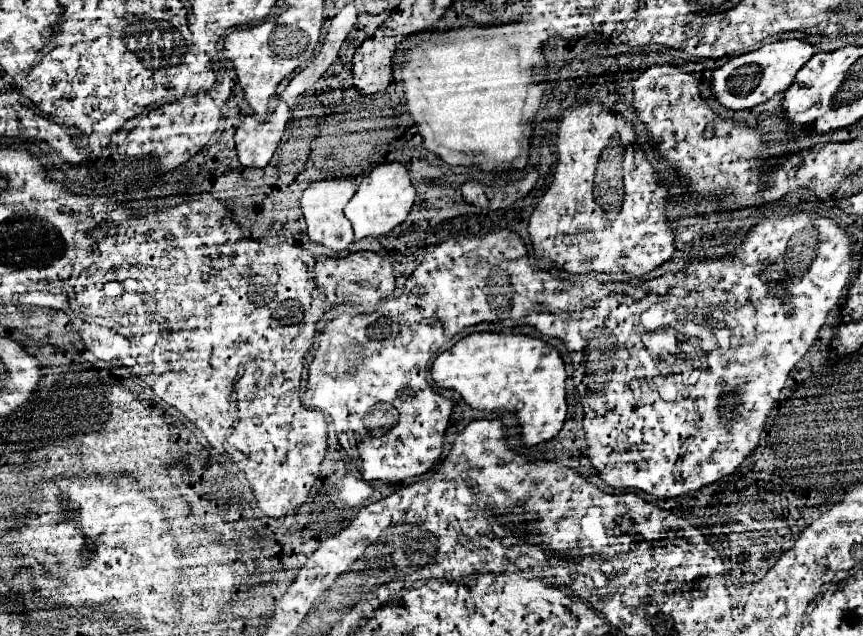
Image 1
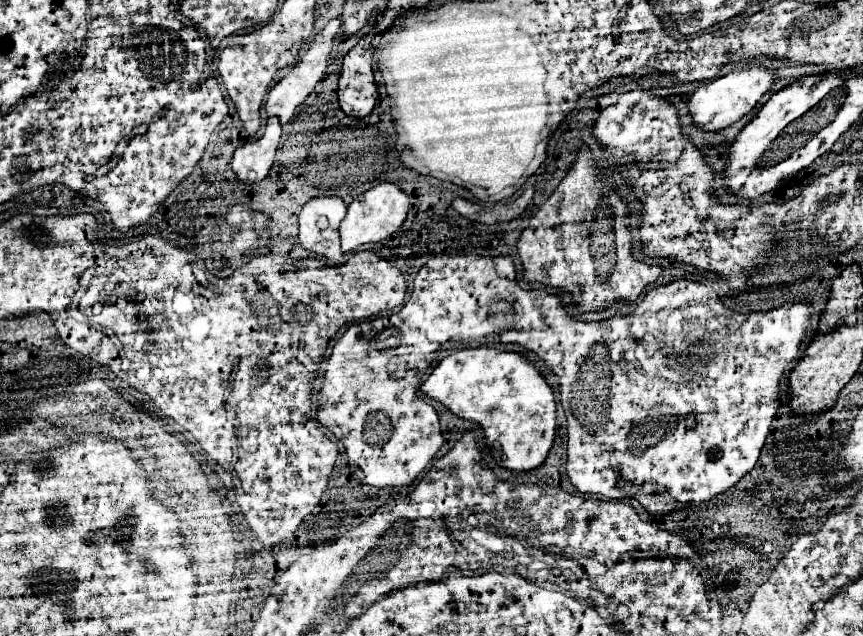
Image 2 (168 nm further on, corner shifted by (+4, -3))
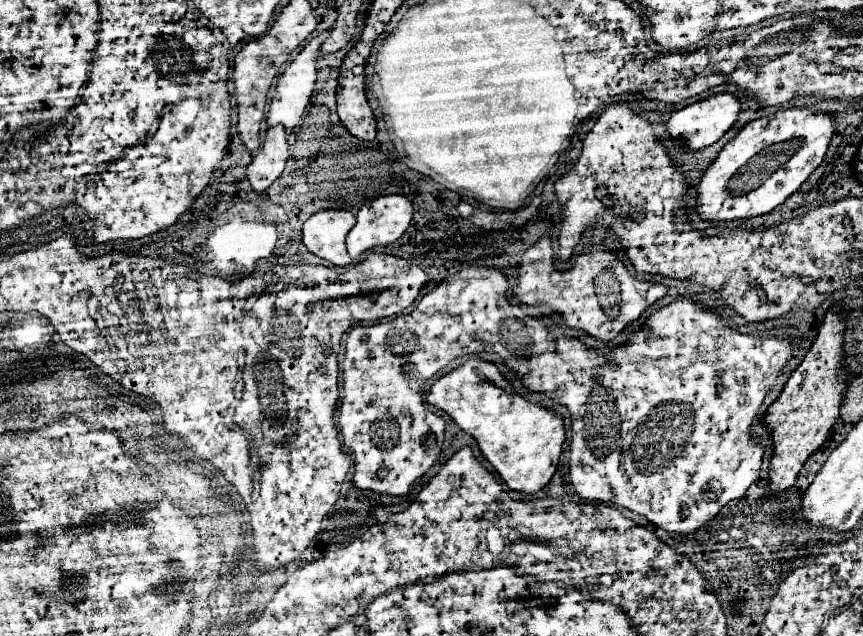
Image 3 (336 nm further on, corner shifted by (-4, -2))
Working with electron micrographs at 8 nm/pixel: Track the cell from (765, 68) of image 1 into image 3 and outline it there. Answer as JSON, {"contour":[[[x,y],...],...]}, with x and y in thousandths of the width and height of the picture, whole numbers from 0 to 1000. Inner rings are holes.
{"contour":[[[835,146],[835,149],[826,149],[817,159],[808,159],[794,171],[782,175],[775,187],[773,187],[773,209],[775,219],[784,222],[789,219],[794,228],[794,237],[810,237],[817,234],[822,228],[826,228],[829,222],[833,222],[852,193],[854,181],[859,171],[859,159],[852,156],[847,146]]]}

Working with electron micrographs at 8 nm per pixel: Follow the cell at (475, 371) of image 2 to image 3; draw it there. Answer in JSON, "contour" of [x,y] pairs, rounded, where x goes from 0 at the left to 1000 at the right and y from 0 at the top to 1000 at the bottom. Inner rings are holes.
{"contour":[[[543,564],[499,605],[497,637],[516,646],[541,684],[546,684],[560,719],[574,734],[585,763],[594,772],[620,778],[645,741],[655,671],[650,656],[622,634],[606,627],[578,580],[557,564]]]}

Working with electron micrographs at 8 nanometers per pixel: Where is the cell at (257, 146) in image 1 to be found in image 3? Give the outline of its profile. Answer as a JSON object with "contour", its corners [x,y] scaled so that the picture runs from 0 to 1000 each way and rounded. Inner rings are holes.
{"contour":[[[328,200],[309,206],[305,228],[286,263],[286,281],[295,303],[305,303],[328,272],[335,250],[335,228]]]}

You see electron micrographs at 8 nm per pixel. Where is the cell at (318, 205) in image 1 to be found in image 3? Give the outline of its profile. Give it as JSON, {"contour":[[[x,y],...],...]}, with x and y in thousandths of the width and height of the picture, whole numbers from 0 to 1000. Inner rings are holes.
{"contour":[[[381,329],[360,338],[349,366],[349,379],[358,398],[381,410],[384,417],[400,420],[407,404],[400,392],[400,373],[411,354],[411,338],[397,329]]]}

